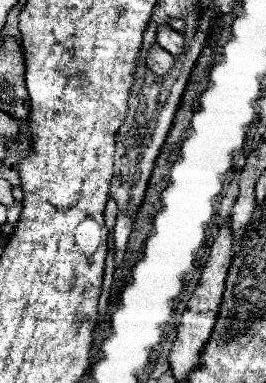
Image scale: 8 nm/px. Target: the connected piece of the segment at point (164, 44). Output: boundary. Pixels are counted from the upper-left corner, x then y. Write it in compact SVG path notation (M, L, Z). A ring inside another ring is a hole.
M159 26L157 30L157 42L161 48L165 48L167 52L171 52L173 56L181 56L183 48L185 48L185 38L183 34L175 32L171 26Z

